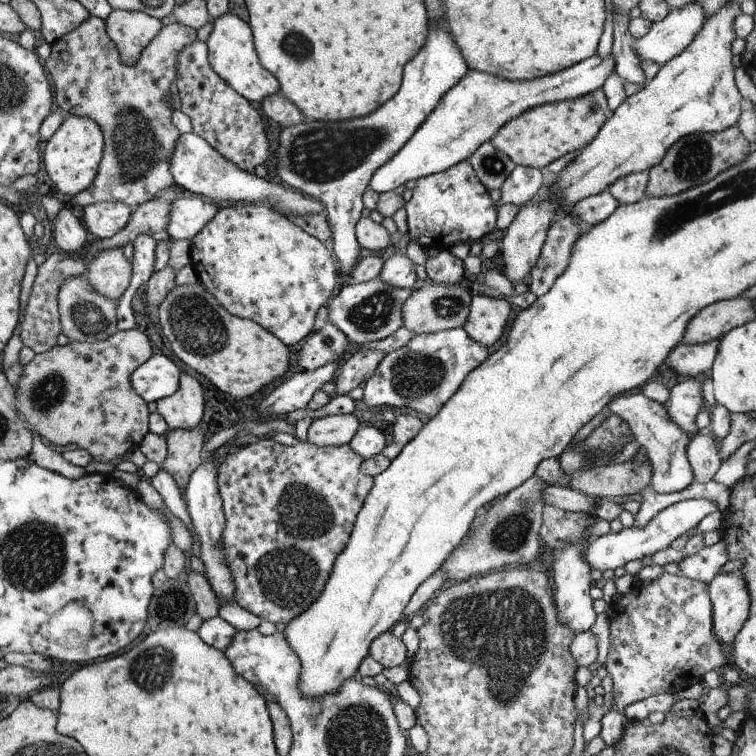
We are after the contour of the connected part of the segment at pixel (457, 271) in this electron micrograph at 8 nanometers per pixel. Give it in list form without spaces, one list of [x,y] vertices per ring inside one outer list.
[[[440,250],[437,256],[427,258],[423,268],[427,282],[454,285],[465,281],[462,260],[453,257],[447,250]]]

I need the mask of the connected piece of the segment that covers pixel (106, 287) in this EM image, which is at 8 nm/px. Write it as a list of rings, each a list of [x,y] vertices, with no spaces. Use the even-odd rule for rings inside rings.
[[[109,249],[101,251],[94,256],[94,259],[86,266],[85,276],[89,286],[99,296],[115,302],[128,287],[132,270],[130,263],[125,260],[122,249]]]

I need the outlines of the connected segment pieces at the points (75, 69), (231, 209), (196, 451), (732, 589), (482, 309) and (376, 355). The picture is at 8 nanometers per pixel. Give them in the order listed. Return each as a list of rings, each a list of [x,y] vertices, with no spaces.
[[[87,17],[79,26],[77,26],[77,28],[74,28],[71,32],[65,34],[65,36],[58,38],[55,42],[50,44],[50,55],[45,60],[45,70],[49,72],[49,76],[51,76],[51,80],[53,80],[53,88],[55,88],[54,100],[58,104],[58,108],[69,112],[71,115],[84,116],[93,120],[93,122],[95,122],[95,124],[97,124],[97,126],[101,129],[104,140],[102,157],[100,158],[92,183],[89,184],[86,189],[80,190],[77,194],[74,194],[71,197],[72,202],[84,207],[85,205],[93,203],[115,201],[122,202],[131,209],[134,209],[141,203],[150,201],[154,198],[154,196],[157,196],[157,192],[161,192],[161,190],[165,190],[165,188],[169,188],[169,186],[173,184],[172,176],[168,169],[168,160],[170,159],[174,142],[177,140],[180,132],[172,125],[172,122],[170,121],[170,112],[172,109],[163,104],[163,98],[170,95],[168,90],[169,84],[171,84],[175,78],[176,56],[181,48],[196,40],[195,31],[196,30],[193,30],[192,28],[181,26],[175,22],[171,22],[170,24],[167,24],[167,26],[162,26],[153,37],[153,40],[151,40],[151,42],[149,42],[149,44],[147,44],[147,46],[145,46],[145,48],[141,51],[141,54],[138,56],[136,62],[129,66],[120,61],[118,53],[116,52],[116,47],[110,42],[107,33],[105,32],[104,22],[97,17]]]
[[[245,203],[245,204],[220,204],[218,211],[213,215],[213,218],[205,225],[191,240],[189,247],[189,265],[192,266],[193,272],[197,278],[197,282],[204,286],[204,289],[213,295],[215,301],[221,305],[229,314],[240,319],[249,319],[269,331],[275,338],[278,338],[287,348],[291,348],[293,351],[301,343],[307,334],[312,330],[313,319],[315,313],[319,310],[320,306],[325,306],[327,302],[335,294],[338,279],[338,268],[335,264],[332,254],[323,246],[321,241],[310,234],[307,234],[304,230],[301,230],[298,226],[295,226],[287,217],[283,214],[279,214],[277,211],[269,208],[267,204],[257,203]]]
[[[204,426],[193,429],[173,429],[166,432],[166,457],[162,468],[171,475],[175,484],[183,492],[189,475],[202,461],[201,446],[205,442]]]
[[[721,571],[709,580],[707,590],[712,609],[711,626],[713,626],[713,636],[717,636],[717,642],[721,644],[721,650],[728,656],[731,652],[731,642],[733,642],[735,634],[739,632],[743,622],[747,619],[749,608],[747,586],[745,586],[743,578],[737,571]]]
[[[483,294],[472,296],[461,328],[471,340],[489,348],[503,334],[509,310],[511,308],[505,298],[489,298]]]
[[[361,348],[350,357],[344,358],[339,368],[339,374],[335,378],[334,397],[346,395],[352,388],[357,388],[359,384],[363,384],[373,369],[378,365],[381,357],[385,355],[382,352]]]

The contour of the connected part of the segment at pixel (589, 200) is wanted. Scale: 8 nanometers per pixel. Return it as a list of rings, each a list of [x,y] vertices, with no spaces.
[[[601,191],[596,195],[584,198],[576,202],[570,210],[581,224],[593,226],[604,221],[616,208],[618,202],[609,194],[609,191]]]

